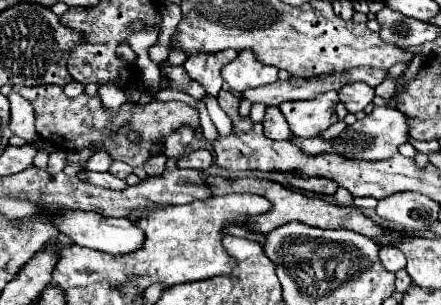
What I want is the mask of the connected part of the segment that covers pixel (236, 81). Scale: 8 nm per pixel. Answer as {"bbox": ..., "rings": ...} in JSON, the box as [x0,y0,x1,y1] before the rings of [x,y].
{"bbox":[222,52,278,92],"rings":[[[240,52],[238,58],[222,70],[222,78],[232,90],[244,92],[248,88],[258,88],[258,86],[276,82],[278,68],[256,64],[256,58],[252,58],[252,52]]]}

